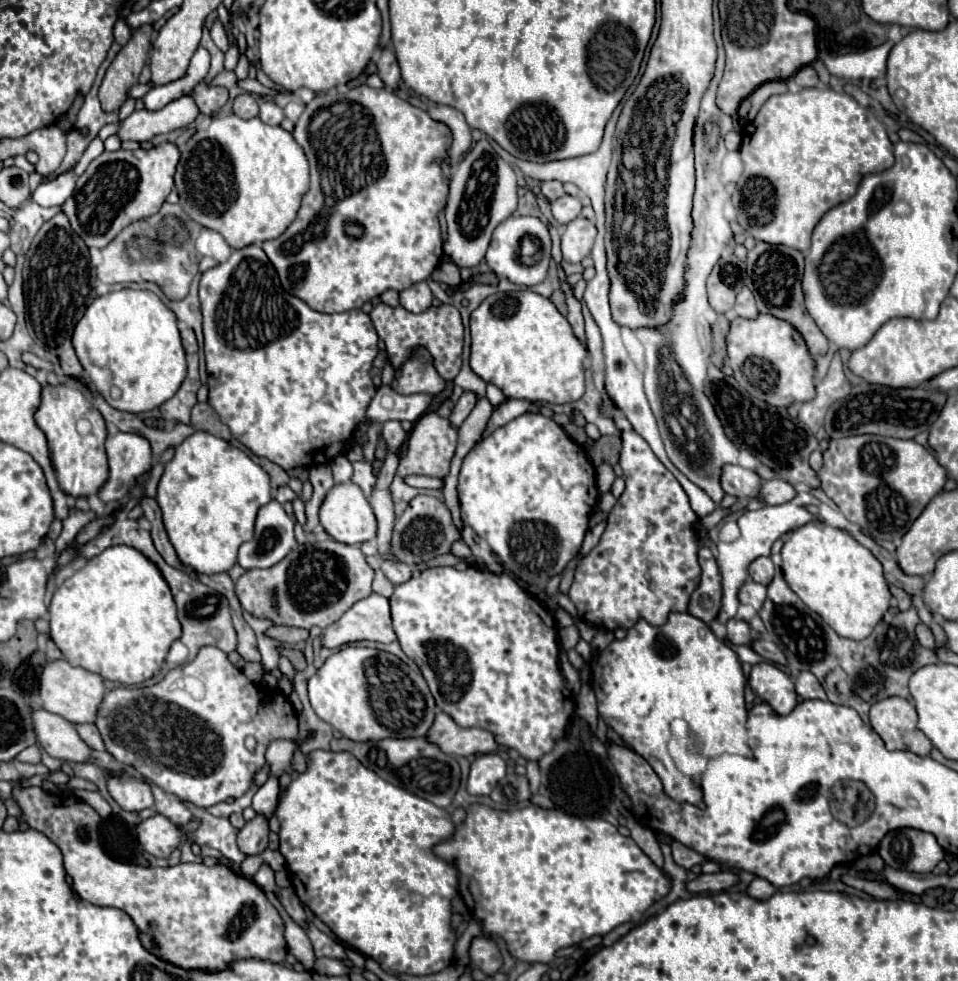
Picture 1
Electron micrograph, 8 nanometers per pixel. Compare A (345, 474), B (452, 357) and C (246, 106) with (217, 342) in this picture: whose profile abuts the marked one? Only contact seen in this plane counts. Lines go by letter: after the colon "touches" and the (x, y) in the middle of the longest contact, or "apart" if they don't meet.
A: touches (336, 457)
B: touches (374, 328)
C: apart

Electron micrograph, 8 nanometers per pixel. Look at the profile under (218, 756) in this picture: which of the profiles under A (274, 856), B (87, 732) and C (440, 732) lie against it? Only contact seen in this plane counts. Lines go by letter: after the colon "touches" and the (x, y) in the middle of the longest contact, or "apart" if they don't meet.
A: apart
B: touches (101, 737)
C: apart

